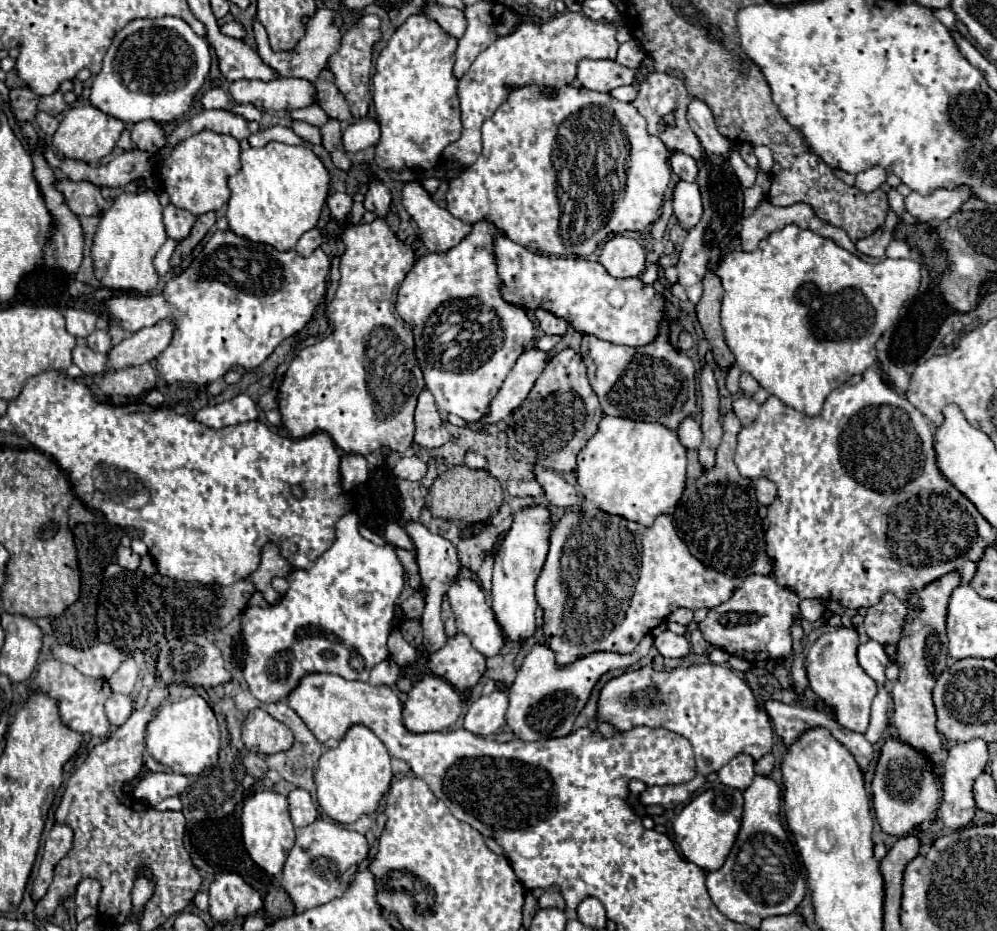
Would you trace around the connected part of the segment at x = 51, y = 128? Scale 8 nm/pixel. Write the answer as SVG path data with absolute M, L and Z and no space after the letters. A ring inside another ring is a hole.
M37 112L35 124L37 124L37 128L41 130L43 136L53 136L57 126L59 126L59 118L55 118L55 116L47 114L47 112Z

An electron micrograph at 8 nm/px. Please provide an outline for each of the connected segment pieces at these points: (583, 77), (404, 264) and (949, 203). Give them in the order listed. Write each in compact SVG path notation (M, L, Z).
M583 60L579 62L577 80L595 92L611 92L617 86L633 84L635 72L619 66L615 60Z
M375 218L369 224L349 224L343 232L343 244L345 252L339 266L341 282L333 302L327 306L327 318L333 324L333 332L313 346L299 350L291 360L277 396L281 420L293 438L327 432L333 442L349 454L367 456L379 448L405 452L413 444L416 428L413 412L417 398L425 388L425 380L415 358L411 326L395 312L395 294L399 282L403 282L407 270L411 270L415 262L415 252L393 234L385 218Z
M961 186L957 190L937 190L931 196L911 192L907 198L909 200L905 200L905 210L919 222L941 222L957 212L967 198L971 198L971 190Z

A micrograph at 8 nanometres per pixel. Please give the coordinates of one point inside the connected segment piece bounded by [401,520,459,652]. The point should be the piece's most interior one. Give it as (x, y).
(438, 561)

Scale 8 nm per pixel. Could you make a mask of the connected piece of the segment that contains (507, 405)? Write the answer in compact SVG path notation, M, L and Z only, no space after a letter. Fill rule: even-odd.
M533 346L521 354L517 364L505 378L501 390L493 398L489 412L483 418L483 428L509 416L527 398L535 380L543 374L547 362L549 362L549 354L545 350L539 350L537 346Z

